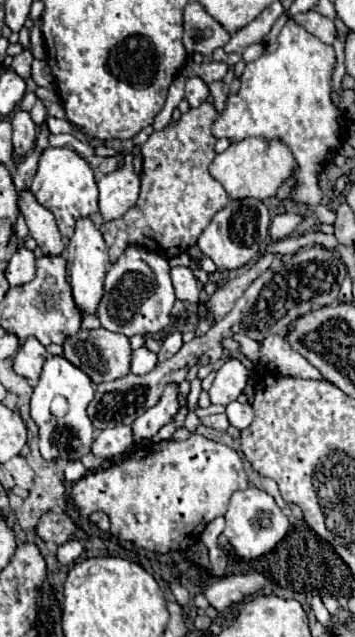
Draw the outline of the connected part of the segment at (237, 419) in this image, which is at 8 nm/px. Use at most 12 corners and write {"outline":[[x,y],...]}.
{"outline":[[227,405],[229,423],[239,431],[253,421],[251,405]]}

